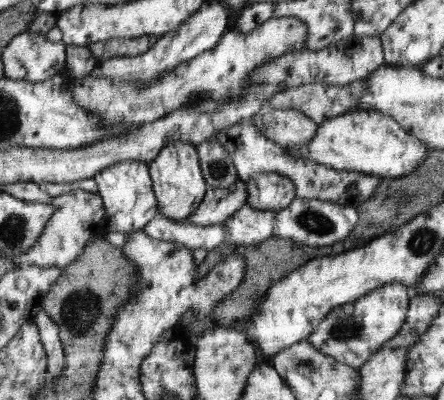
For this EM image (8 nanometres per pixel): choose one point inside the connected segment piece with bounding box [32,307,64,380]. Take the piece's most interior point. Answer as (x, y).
(49, 332)

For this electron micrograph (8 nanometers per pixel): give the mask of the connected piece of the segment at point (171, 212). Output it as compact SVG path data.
M178 140L170 141L170 144L166 144L157 158L148 165L153 181L153 191L156 193L161 213L166 218L184 222L203 202L208 191L208 185L201 171L197 146Z

